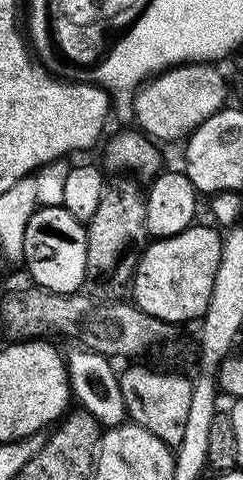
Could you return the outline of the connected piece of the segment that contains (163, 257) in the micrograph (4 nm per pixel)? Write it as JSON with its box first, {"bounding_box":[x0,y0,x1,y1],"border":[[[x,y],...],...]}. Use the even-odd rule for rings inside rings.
{"bounding_box":[129,223,224,327],"border":[[[196,223],[172,237],[152,240],[135,268],[129,297],[146,315],[155,316],[172,327],[182,321],[198,322],[209,307],[217,269],[221,267],[224,234],[214,224]]]}

